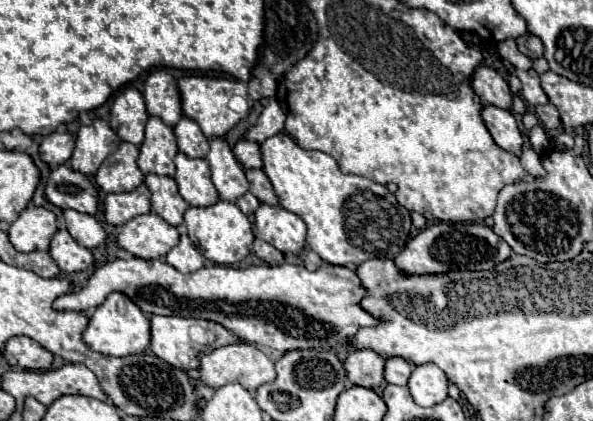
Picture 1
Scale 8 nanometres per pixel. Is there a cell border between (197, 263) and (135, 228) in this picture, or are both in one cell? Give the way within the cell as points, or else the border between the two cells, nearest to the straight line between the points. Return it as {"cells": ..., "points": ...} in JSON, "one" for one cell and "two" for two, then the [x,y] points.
{"cells":"two","points":[[164,259],[165,256],[172,250],[172,247],[175,247],[179,243],[180,232],[178,231],[177,226]]}

